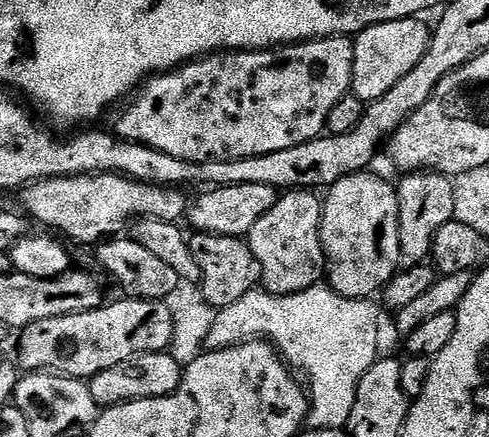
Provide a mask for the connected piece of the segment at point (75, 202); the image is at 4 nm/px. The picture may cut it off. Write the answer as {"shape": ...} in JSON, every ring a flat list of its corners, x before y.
{"shape":[[82,174,68,178,46,178,23,187,21,191,24,206,22,209,43,225,40,227,58,232,64,239,72,238,83,246,92,245,91,247,122,235,140,218,178,223,189,209,189,198,183,194,186,193,182,189,154,186,135,178,126,178,124,174]]}

